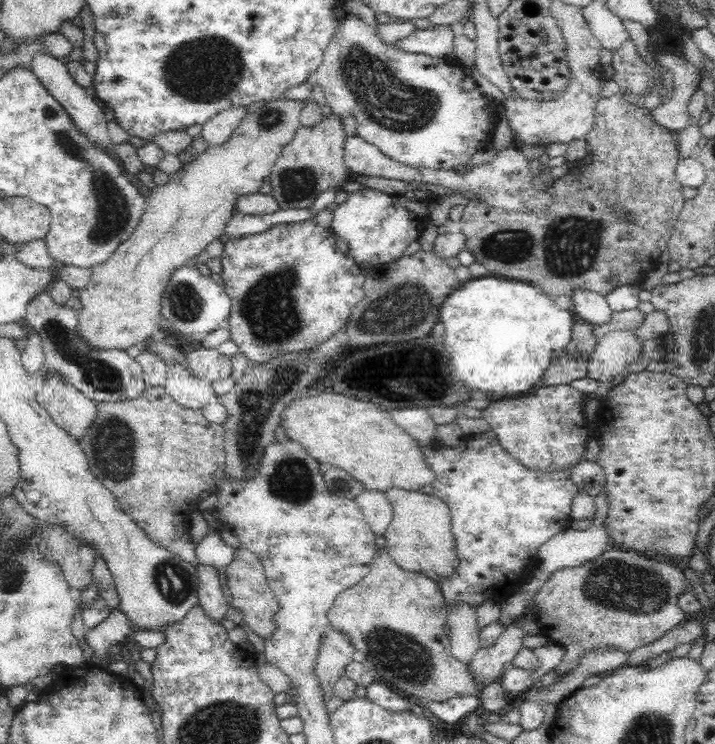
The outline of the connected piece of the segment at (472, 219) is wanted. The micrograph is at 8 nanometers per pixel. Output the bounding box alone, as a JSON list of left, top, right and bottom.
[459,90,686,299]

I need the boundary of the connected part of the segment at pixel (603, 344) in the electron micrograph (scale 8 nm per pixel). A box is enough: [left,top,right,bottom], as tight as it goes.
[587,331,642,396]

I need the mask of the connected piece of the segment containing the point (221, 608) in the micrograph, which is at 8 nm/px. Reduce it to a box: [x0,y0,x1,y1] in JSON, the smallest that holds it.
[198,564,230,623]

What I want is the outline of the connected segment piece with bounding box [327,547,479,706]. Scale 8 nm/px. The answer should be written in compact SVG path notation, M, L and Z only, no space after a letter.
M386 547L377 549L368 574L354 586L341 592L328 610L329 625L335 631L351 636L355 650L364 652L367 665L377 675L378 680L396 692L423 706L433 700L446 700L452 697L474 696L479 693L477 682L469 673L469 668L451 653L448 610L439 583L424 573L402 569L392 560Z

